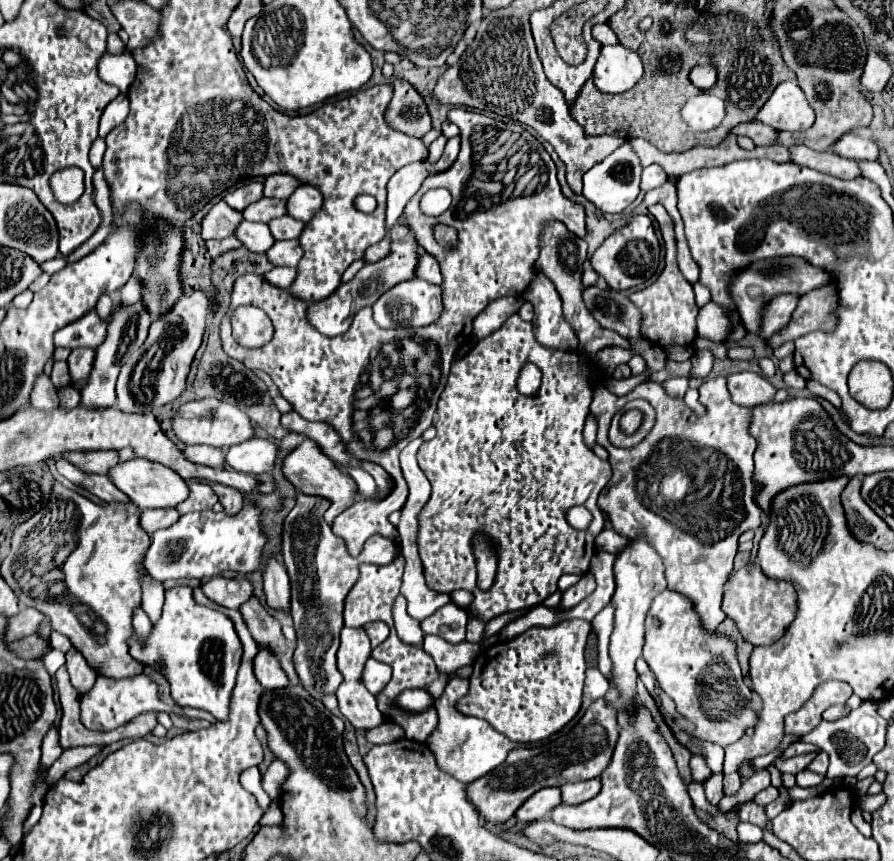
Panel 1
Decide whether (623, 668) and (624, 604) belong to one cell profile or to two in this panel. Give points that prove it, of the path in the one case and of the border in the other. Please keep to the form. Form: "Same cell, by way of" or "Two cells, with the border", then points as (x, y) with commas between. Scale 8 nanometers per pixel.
Same cell, by way of (620, 636)

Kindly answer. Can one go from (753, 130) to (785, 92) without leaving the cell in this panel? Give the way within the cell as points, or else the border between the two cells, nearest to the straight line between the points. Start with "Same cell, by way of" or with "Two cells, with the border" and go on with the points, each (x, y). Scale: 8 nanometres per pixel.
Two cells, with the border (757, 120), (764, 123), (764, 125), (769, 125), (770, 127), (773, 127), (776, 131), (779, 131), (780, 133)

